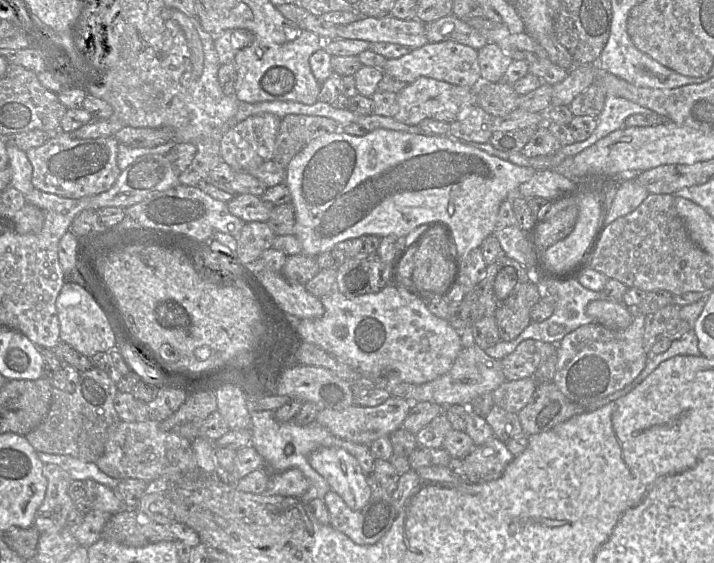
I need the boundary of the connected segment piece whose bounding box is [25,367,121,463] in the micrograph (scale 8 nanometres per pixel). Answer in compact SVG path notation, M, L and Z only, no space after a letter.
M91 367L80 372L77 386L72 393L52 386L47 415L25 437L37 452L70 455L95 463L104 453L108 438L121 421L114 408L117 393L116 383L103 369Z

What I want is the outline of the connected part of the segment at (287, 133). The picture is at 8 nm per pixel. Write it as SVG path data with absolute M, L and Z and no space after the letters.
M300 114L286 115L281 119L273 160L286 169L292 158L311 140L339 129L339 124L331 118Z

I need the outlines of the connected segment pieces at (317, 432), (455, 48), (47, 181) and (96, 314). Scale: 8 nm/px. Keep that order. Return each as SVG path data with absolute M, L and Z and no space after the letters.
M271 410L250 412L252 439L251 444L265 460L265 467L270 473L281 473L291 468L299 469L309 481L308 490L300 500L306 504L313 499L322 499L331 490L326 480L309 464L308 458L312 451L319 447L339 447L352 454L358 461L363 472L368 476L372 473L374 457L369 445L358 444L333 435L316 421L306 426L299 426L294 421L278 422Z
M453 41L427 43L397 59L387 59L382 71L407 85L419 77L477 89L482 83L477 50Z
M60 130L54 132L44 145L26 151L33 168L32 184L43 192L70 199L108 191L121 173L117 165L119 144L114 136L79 139Z
M64 283L56 298L55 306L59 320L60 341L89 358L97 352L106 352L115 346L115 333L111 321L84 288L75 283Z

